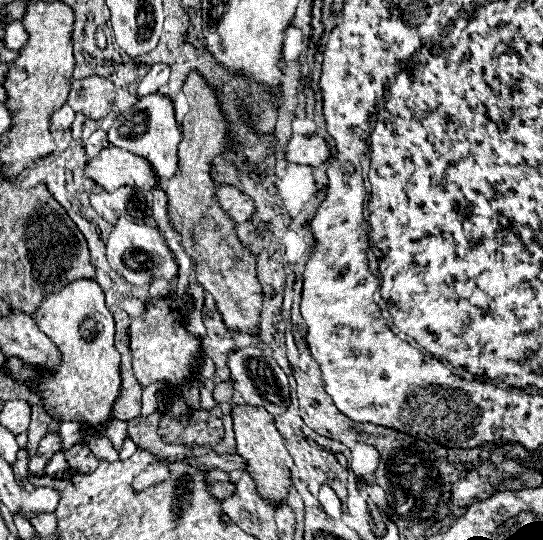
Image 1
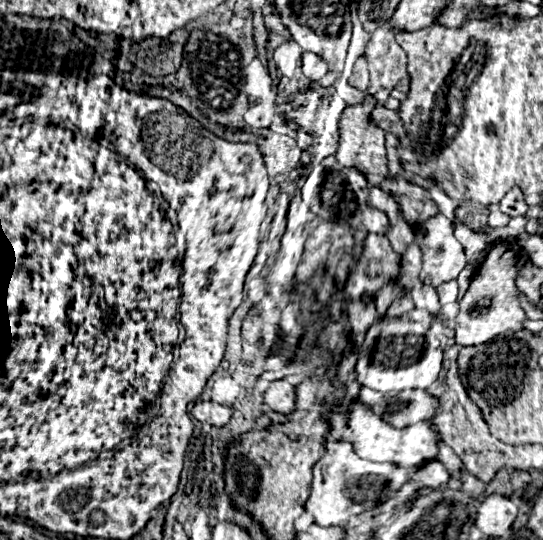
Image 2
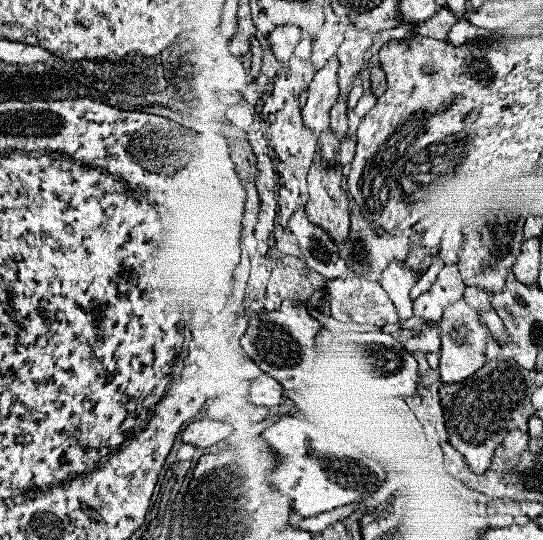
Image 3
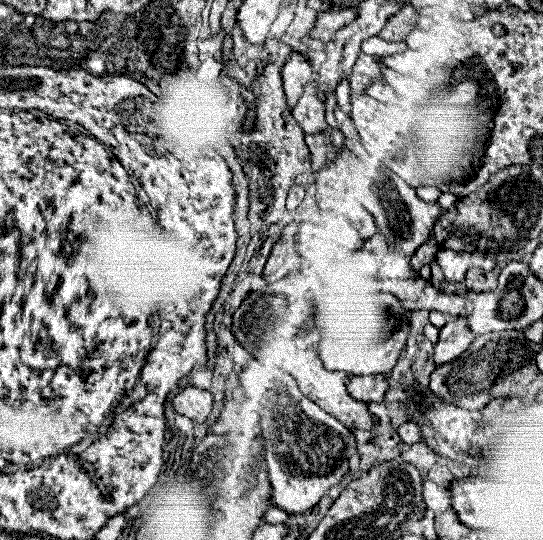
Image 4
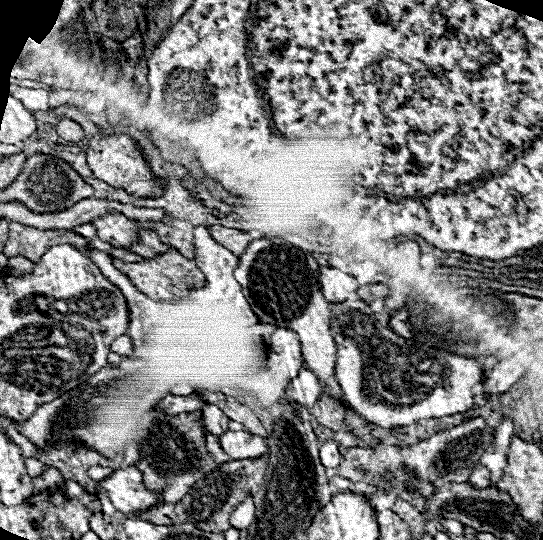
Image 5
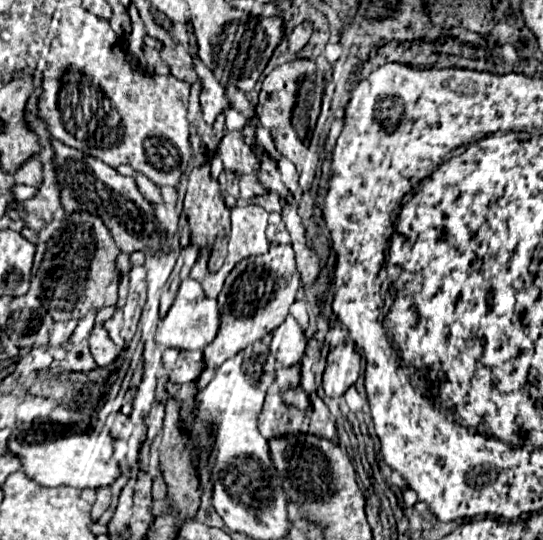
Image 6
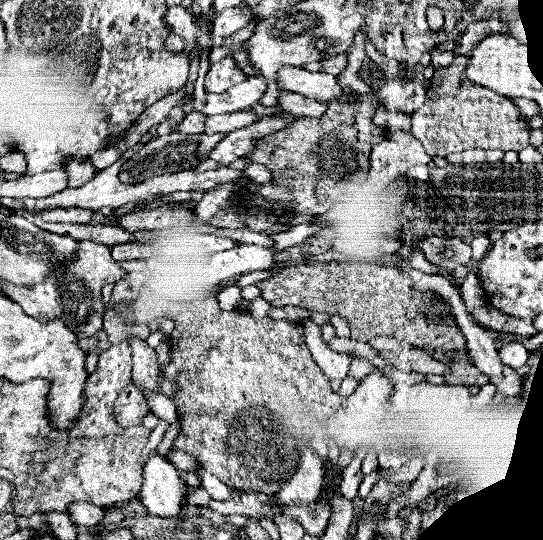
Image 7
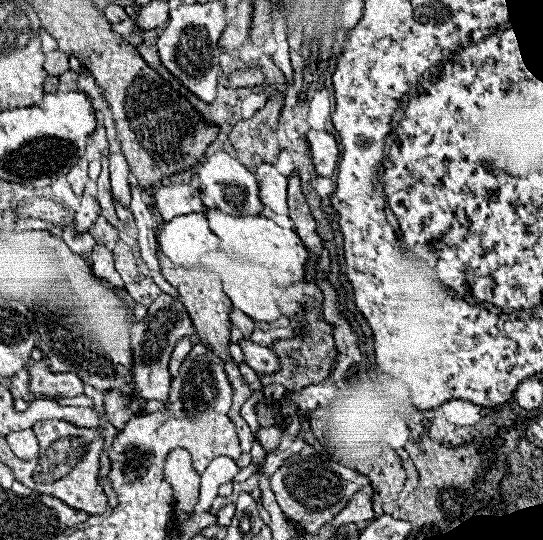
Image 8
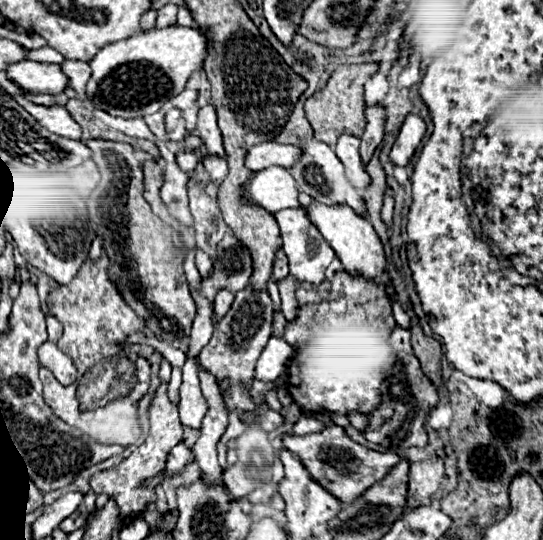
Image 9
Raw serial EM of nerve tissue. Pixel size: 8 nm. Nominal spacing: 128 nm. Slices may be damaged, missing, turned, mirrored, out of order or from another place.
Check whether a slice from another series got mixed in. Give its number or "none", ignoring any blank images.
7

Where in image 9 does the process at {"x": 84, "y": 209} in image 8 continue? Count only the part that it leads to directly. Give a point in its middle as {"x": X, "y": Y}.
{"x": 174, "y": 127}

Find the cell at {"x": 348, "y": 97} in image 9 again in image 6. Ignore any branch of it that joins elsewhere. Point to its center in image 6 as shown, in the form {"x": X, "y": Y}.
{"x": 289, "y": 379}

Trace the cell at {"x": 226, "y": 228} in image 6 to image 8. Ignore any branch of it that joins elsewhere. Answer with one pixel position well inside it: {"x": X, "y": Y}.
{"x": 200, "y": 291}

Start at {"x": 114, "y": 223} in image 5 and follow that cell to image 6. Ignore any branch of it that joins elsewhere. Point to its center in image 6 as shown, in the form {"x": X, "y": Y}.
{"x": 236, "y": 157}

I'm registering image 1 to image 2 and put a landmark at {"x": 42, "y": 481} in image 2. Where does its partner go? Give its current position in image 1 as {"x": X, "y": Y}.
{"x": 452, "y": 23}

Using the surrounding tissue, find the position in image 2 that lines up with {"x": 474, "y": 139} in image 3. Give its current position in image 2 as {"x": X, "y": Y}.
{"x": 515, "y": 153}

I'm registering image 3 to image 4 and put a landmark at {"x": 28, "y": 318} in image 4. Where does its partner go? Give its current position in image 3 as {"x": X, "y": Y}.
{"x": 62, "y": 346}

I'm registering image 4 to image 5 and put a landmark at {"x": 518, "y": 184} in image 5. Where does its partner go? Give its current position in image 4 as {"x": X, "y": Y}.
{"x": 66, "y": 467}

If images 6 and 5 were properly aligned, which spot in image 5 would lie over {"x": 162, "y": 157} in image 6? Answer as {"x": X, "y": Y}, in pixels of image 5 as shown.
{"x": 120, "y": 310}

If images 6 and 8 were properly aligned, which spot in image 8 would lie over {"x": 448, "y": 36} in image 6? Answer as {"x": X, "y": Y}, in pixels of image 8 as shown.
{"x": 496, "y": 438}

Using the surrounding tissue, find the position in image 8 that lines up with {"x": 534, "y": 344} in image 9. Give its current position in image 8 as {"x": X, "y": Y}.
{"x": 491, "y": 351}

